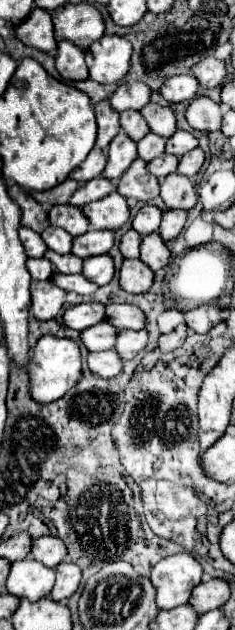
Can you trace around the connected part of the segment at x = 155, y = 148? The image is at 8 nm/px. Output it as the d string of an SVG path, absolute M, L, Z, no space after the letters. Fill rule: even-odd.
M150 132L138 142L138 158L144 162L150 162L152 158L164 154L164 146L166 146L166 140Z

